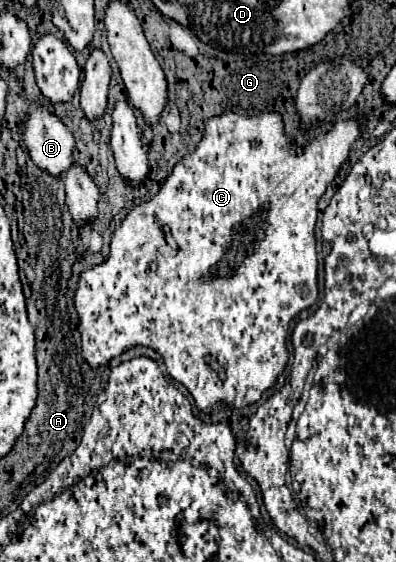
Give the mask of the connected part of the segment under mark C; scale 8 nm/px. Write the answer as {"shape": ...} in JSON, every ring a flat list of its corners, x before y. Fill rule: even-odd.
{"shape":[[225,112,217,118,207,120,207,134,199,142,197,150,189,156,185,156,179,164,175,164,173,172,161,186,161,190,143,206,131,210,127,218,117,228,109,258,91,268,85,270,79,278,79,286,75,292,75,308,79,312,79,332,83,340,83,356,91,366,107,364,111,358,119,356,123,350,143,344,153,350,157,350,167,366,167,372,173,380,181,382,191,396,195,398,195,404,203,412,211,412,217,402,225,402,231,408,245,408,261,398,261,394,275,386,277,376,283,372,287,364,287,348,285,348,285,336,289,332,289,322,305,308,315,304,317,300,317,250,315,250,315,222,317,222,317,200,323,196,327,184,337,176,339,166,349,156,349,146,361,136,361,128,357,120,341,120,329,130,327,134,315,138,307,148,291,146,287,136,283,134,283,120,277,112,267,112,261,116,245,118,233,112],[159,224,165,224,169,232,173,232,173,242,177,248,171,248,165,240,165,232]]}

